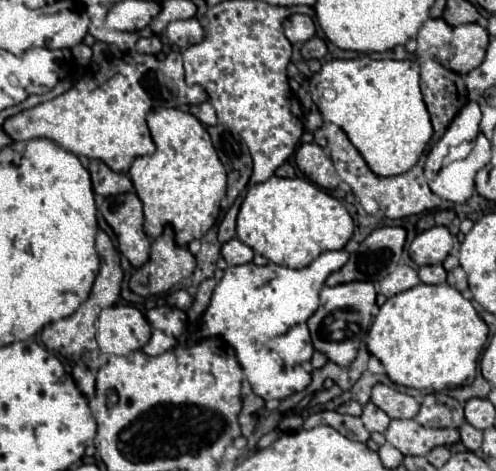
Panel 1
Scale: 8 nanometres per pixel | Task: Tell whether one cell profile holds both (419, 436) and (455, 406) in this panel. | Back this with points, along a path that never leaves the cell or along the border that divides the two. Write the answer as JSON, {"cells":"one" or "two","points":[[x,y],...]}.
{"cells":"two","points":[[415,419],[420,425],[423,425],[424,427],[452,428],[459,430]]}

